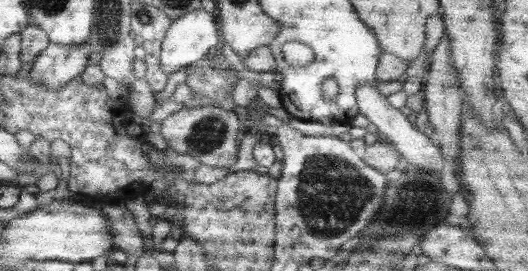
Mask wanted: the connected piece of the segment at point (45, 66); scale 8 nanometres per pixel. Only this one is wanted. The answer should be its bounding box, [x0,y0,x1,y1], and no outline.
[30,43,92,89]

